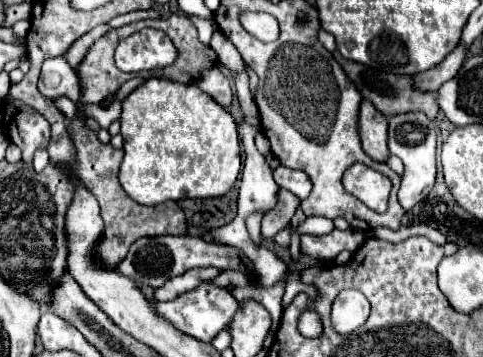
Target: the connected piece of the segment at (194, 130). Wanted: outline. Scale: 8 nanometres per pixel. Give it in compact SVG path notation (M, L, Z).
M149 80L123 100L125 158L119 180L139 204L225 196L241 170L241 146L233 116L195 84Z

